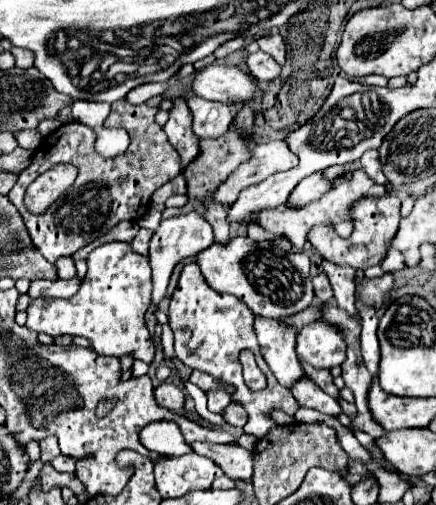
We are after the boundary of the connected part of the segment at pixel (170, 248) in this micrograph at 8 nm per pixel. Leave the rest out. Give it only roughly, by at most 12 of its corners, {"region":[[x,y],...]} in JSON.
{"region":[[199,213],[161,221],[149,242],[153,303],[165,297],[175,263],[209,247]]}

